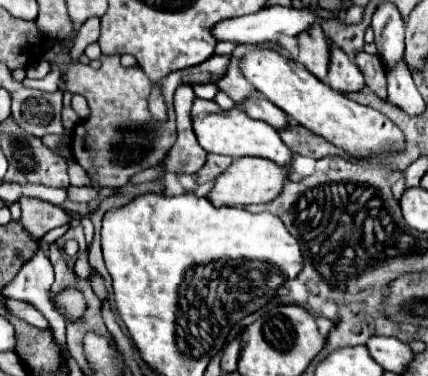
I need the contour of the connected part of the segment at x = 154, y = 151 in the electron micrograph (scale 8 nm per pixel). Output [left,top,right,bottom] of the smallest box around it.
[61,54,229,202]

